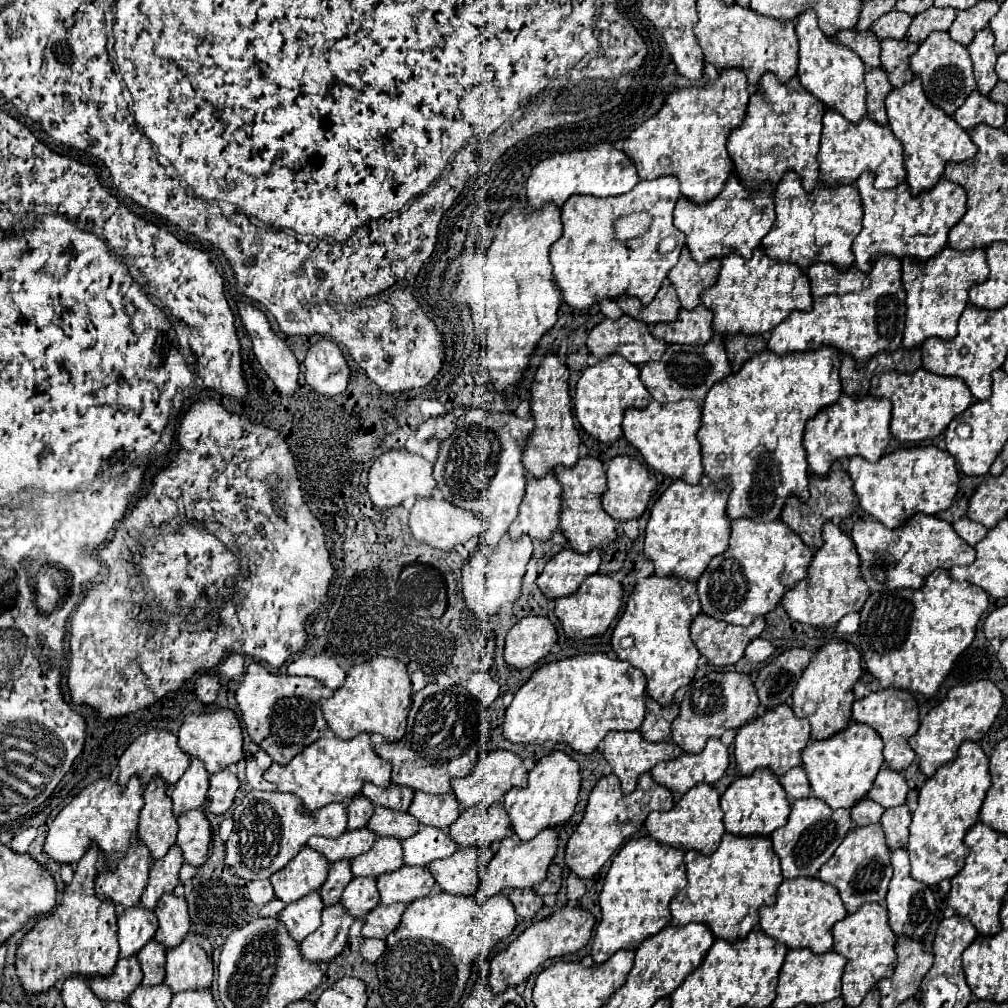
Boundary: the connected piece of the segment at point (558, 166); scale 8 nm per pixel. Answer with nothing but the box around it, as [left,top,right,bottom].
[527,143,639,209]

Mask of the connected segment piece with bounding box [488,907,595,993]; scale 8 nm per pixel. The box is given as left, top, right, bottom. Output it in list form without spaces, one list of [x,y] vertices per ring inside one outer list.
[[[563,907],[555,911],[551,917],[547,917],[545,921],[535,921],[505,951],[497,953],[491,959],[488,981],[493,993],[503,993],[509,987],[517,987],[525,983],[529,975],[533,975],[549,959],[559,959],[581,951],[591,939],[593,925],[595,925],[595,917],[579,907]]]

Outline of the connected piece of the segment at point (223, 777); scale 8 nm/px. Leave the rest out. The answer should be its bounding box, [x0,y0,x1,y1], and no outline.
[209,769,239,815]

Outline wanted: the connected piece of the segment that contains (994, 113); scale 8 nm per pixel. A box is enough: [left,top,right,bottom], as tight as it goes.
[955,91,1005,131]

